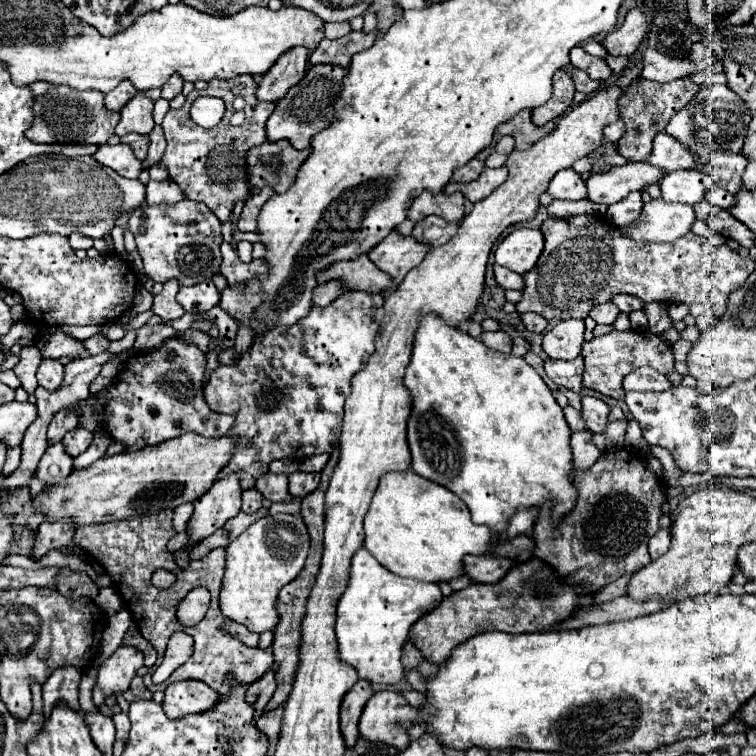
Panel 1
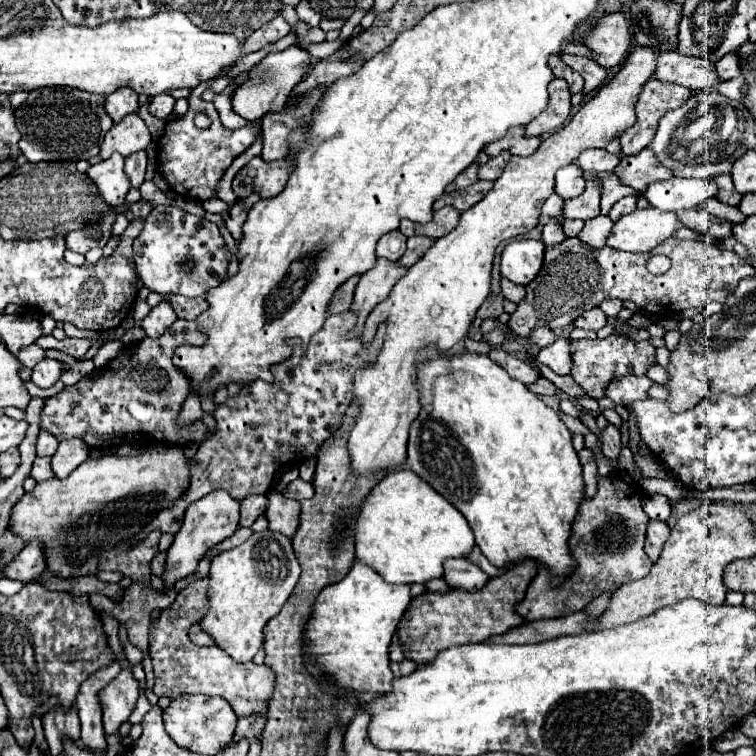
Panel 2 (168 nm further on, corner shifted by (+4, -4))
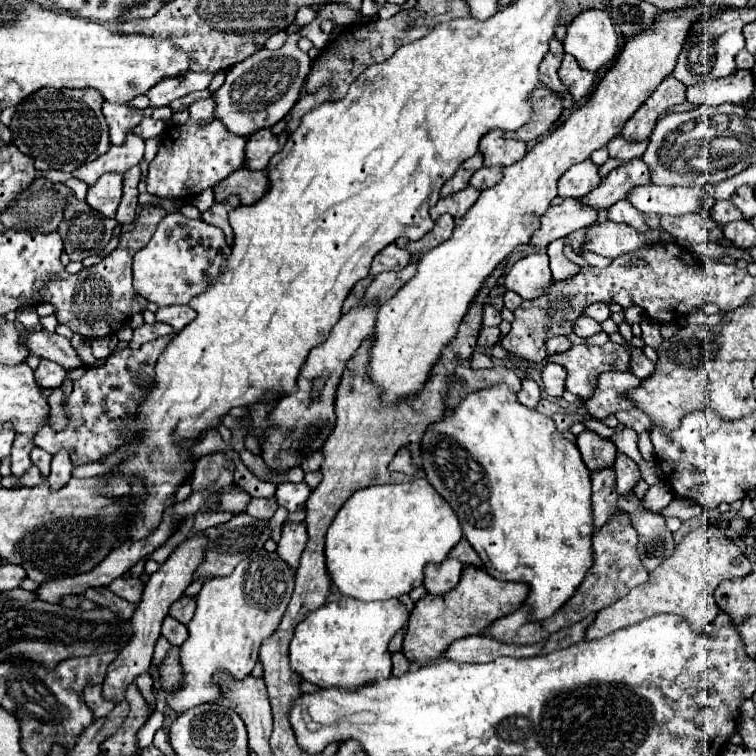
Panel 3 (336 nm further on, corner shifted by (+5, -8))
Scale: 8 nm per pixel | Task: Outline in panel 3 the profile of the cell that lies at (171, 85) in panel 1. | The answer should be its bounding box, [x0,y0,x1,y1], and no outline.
[133,116,165,140]

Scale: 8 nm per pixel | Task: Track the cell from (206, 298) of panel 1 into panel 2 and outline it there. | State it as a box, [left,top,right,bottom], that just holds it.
[168,296,208,320]

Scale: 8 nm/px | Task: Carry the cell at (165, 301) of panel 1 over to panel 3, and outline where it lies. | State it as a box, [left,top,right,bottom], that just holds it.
[129,322,173,348]

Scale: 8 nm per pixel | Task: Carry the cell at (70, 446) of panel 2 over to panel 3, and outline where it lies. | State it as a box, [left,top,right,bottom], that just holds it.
[47,452,73,490]

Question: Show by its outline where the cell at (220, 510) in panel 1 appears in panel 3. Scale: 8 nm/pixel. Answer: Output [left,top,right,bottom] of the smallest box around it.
[103,534,207,704]

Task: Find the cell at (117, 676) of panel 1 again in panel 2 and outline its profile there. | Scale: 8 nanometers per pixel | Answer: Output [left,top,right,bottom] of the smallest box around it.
[100,668,140,734]

